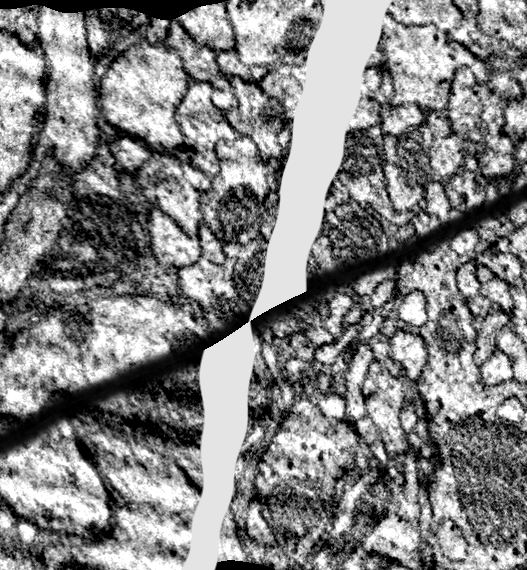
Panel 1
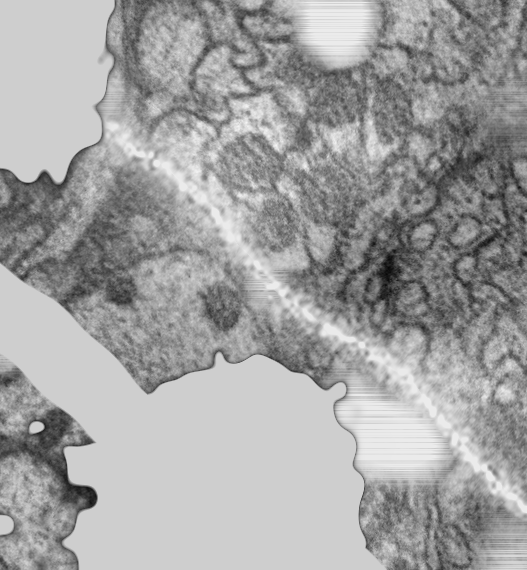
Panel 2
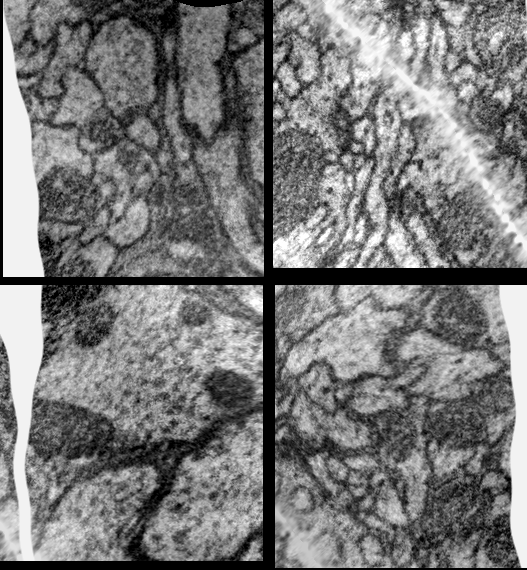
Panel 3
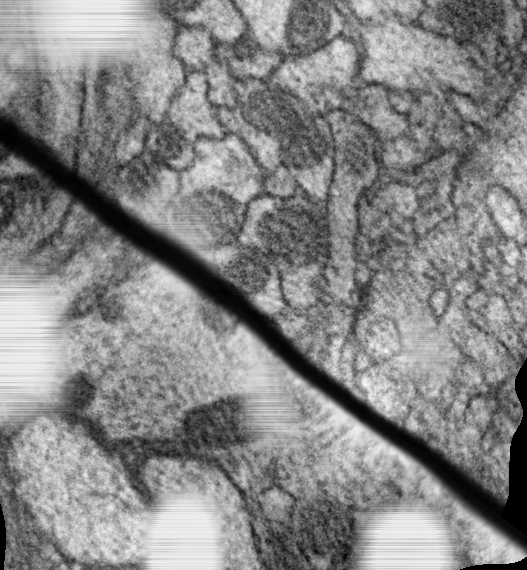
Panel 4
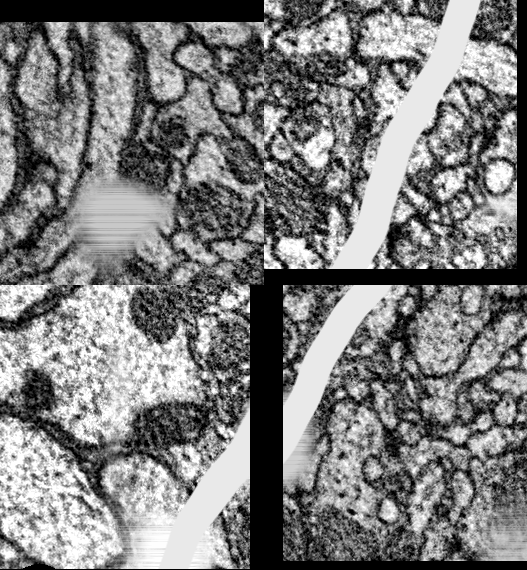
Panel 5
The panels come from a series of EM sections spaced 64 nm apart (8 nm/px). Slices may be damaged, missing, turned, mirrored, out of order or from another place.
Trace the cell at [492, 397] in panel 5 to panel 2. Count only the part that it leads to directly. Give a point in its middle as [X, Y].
[481, 327]

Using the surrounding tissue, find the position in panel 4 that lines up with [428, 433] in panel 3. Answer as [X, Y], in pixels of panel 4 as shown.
[330, 149]

